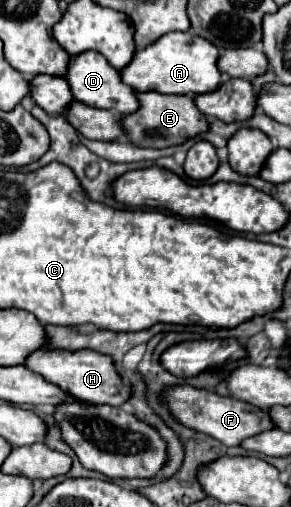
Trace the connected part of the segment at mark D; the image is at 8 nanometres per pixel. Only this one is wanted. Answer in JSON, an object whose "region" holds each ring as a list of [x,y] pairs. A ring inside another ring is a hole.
{"region":[[[86,52],[86,56],[74,56],[74,68],[70,68],[70,76],[66,76],[66,80],[74,92],[74,98],[92,108],[104,108],[120,116],[128,116],[136,112],[140,106],[134,88],[124,84],[120,72],[112,68],[104,56],[98,56],[98,52]]]}

